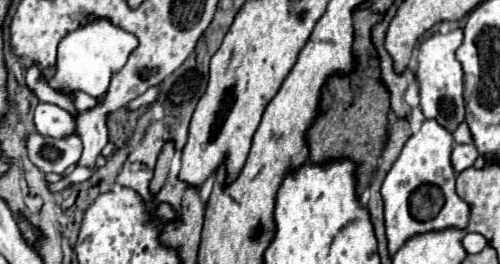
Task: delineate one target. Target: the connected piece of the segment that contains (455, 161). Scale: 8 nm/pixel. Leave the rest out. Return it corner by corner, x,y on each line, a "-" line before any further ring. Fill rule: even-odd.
454,143
454,149
452,149
452,167
458,173
468,169
468,167
472,167
476,157
478,157
478,149
474,145
458,145
458,143

